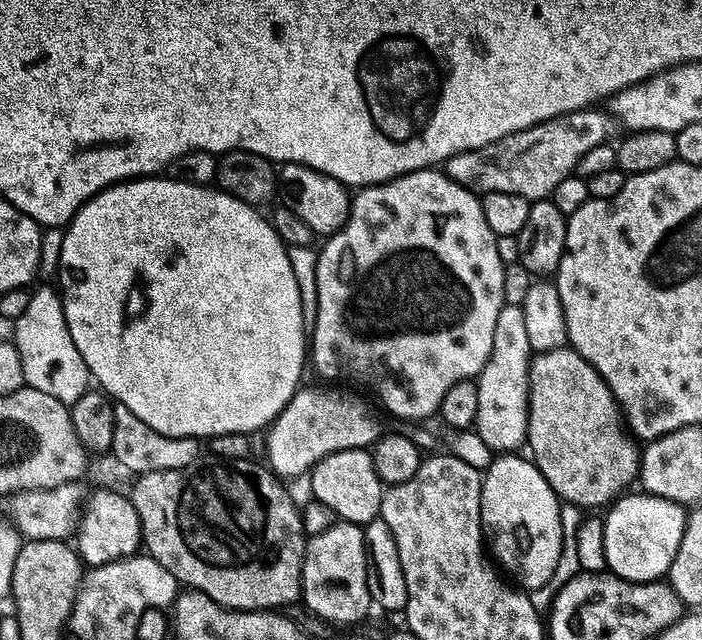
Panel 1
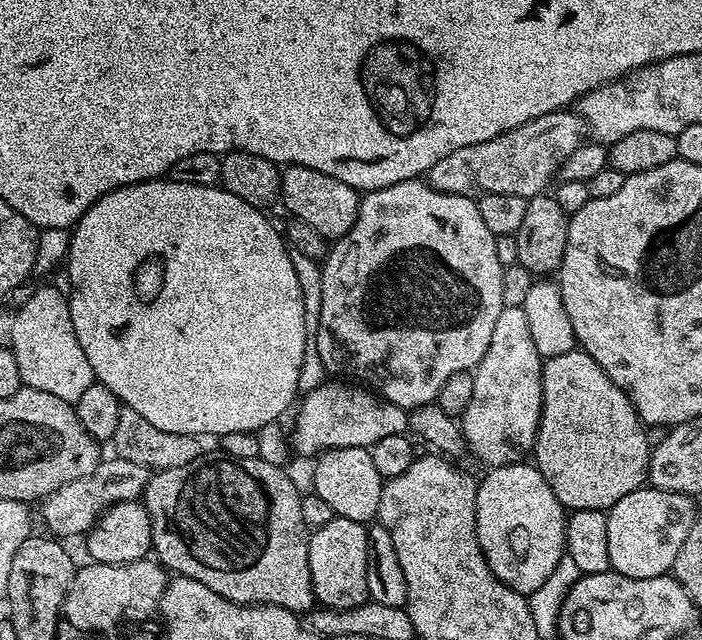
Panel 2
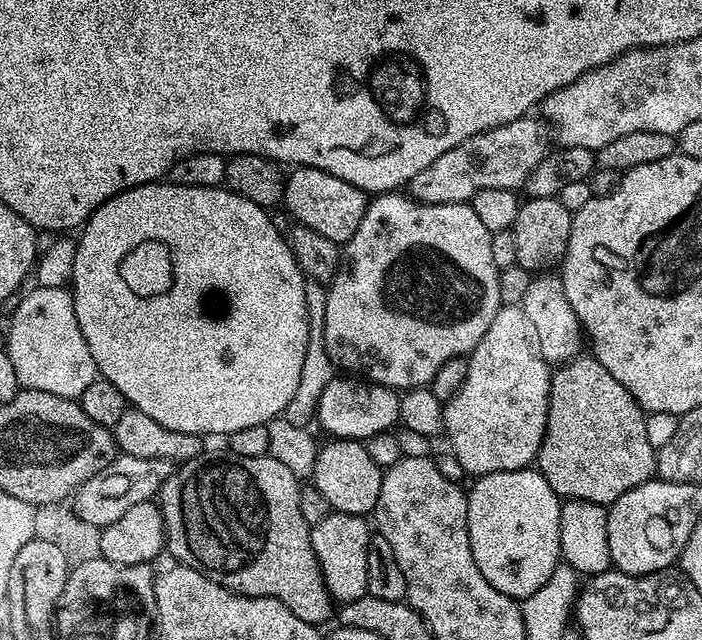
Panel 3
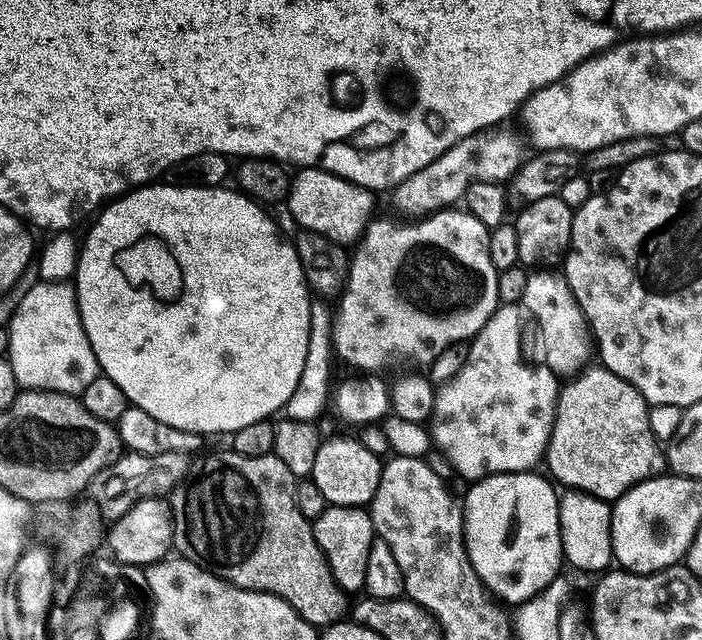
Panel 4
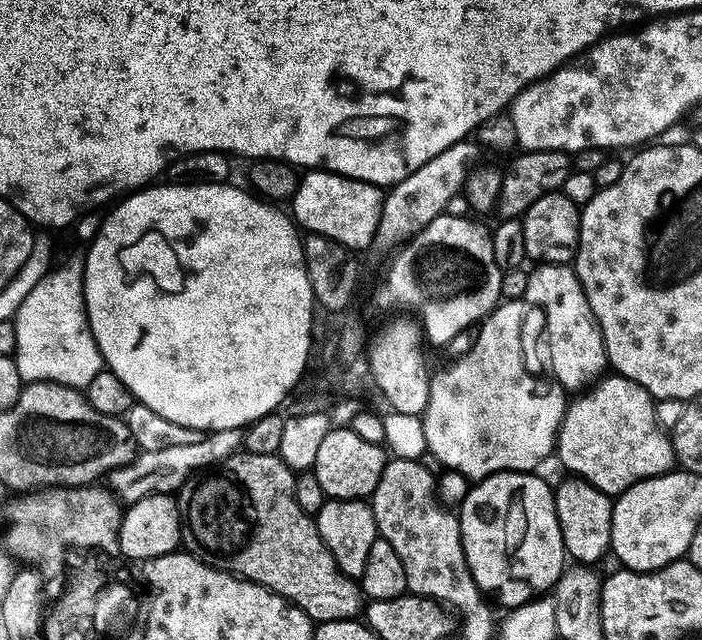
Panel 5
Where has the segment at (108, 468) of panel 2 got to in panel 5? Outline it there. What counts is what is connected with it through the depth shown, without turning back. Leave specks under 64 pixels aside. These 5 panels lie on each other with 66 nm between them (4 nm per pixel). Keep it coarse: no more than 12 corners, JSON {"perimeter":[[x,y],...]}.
{"perimeter":[[243,429],[140,452],[106,484],[125,505],[176,494],[243,445]]}

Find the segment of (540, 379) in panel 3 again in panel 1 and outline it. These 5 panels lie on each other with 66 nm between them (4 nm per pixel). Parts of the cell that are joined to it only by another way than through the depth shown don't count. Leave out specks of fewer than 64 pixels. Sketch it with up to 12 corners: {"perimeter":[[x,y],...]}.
{"perimeter":[[505,304],[476,380],[474,430],[493,453],[528,438],[533,355]]}

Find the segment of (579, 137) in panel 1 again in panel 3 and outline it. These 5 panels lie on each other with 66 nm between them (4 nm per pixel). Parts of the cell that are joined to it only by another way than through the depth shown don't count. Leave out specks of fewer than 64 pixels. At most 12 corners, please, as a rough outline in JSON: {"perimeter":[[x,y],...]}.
{"perimeter":[[531,115],[466,138],[410,181],[422,204],[523,189],[550,151]]}

